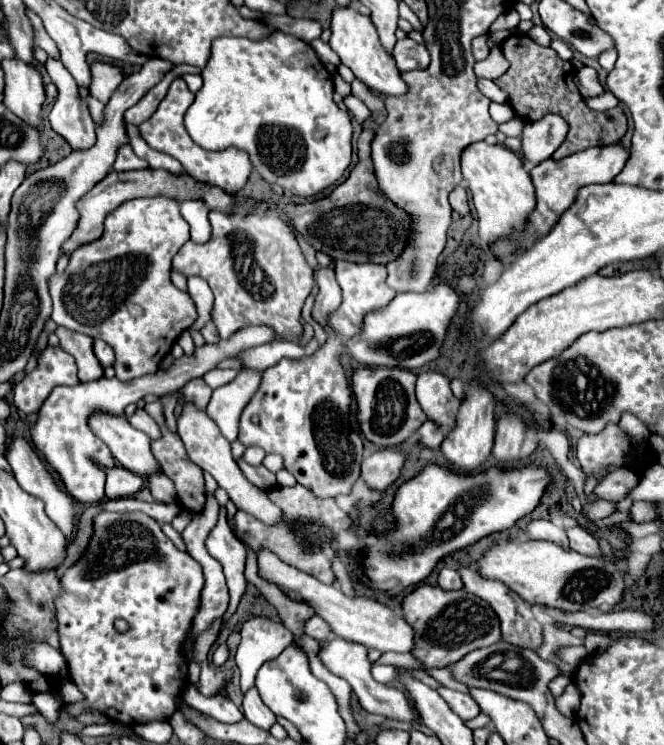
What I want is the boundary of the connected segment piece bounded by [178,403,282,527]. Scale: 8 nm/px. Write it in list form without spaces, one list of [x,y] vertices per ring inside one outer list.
[[[182,403],[182,405],[184,405],[184,411],[178,417],[178,435],[180,435],[180,439],[186,447],[188,457],[202,471],[210,473],[218,481],[218,485],[228,493],[230,501],[236,505],[238,511],[246,511],[248,515],[260,519],[262,523],[266,523],[270,527],[276,525],[276,523],[282,523],[282,511],[268,499],[268,491],[250,483],[246,479],[246,475],[240,471],[240,467],[236,465],[236,461],[232,457],[232,451],[230,451],[230,443],[224,439],[218,425],[204,411],[198,411],[194,405],[190,405],[190,403]]]

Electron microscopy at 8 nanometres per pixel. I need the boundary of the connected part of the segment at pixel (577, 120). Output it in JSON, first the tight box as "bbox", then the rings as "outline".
{"bbox":[494,33,626,159],"outline":[[[524,33],[510,35],[506,41],[502,41],[500,47],[504,57],[510,61],[510,69],[502,77],[498,77],[494,83],[508,93],[508,103],[514,109],[514,113],[524,121],[536,121],[546,113],[558,113],[570,125],[566,141],[562,143],[562,147],[558,147],[552,159],[564,159],[572,153],[578,153],[582,149],[596,147],[596,145],[620,143],[620,139],[626,133],[626,115],[622,107],[618,105],[610,109],[610,113],[590,109],[574,85],[576,67],[572,63],[562,61],[550,47],[538,45]]]}

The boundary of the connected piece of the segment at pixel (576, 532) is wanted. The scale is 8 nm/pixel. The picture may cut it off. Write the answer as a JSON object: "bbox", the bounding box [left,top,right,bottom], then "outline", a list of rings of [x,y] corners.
{"bbox":[566,527,604,557],"outline":[[[572,527],[566,533],[568,533],[568,539],[570,539],[572,551],[588,555],[588,557],[604,557],[600,543],[584,527]]]}

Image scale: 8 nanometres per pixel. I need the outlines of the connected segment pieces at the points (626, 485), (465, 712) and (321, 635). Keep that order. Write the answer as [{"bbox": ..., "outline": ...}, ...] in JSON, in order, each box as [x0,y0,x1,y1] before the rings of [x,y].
[{"bbox":[594,469,640,501],"outline":[[[618,469],[612,471],[610,475],[606,475],[594,489],[594,495],[598,499],[606,499],[606,501],[620,501],[628,495],[630,489],[634,489],[640,481],[640,475],[636,471],[630,469]]]},{"bbox":[438,687,480,721],"outline":[[[440,687],[438,689],[440,697],[450,705],[450,709],[462,719],[462,721],[468,721],[468,719],[474,719],[480,711],[478,703],[466,695],[466,693],[460,693],[460,691],[452,691],[452,689],[446,689],[446,687]]]},{"bbox":[304,615,334,641],"outline":[[[318,615],[310,617],[308,621],[304,621],[304,633],[314,637],[316,641],[324,641],[324,639],[332,639],[334,637],[330,627],[326,625],[326,621],[322,617],[318,617]]]}]

